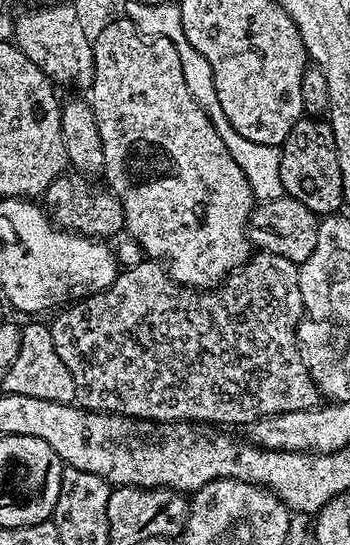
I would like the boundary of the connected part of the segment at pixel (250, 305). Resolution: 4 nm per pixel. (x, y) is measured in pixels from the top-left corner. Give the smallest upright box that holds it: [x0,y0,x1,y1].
[49,251,320,427]

